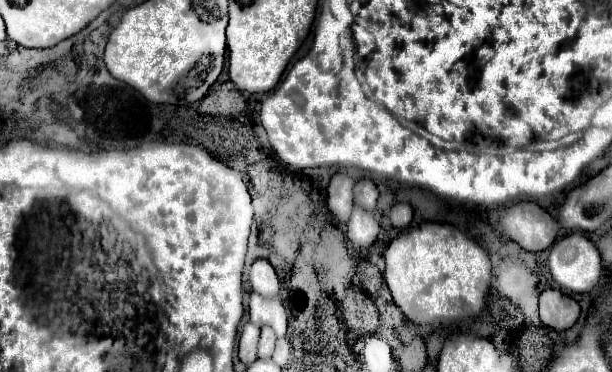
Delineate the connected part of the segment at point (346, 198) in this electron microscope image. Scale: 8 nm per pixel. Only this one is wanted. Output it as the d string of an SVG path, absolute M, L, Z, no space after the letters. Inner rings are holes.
M335 174L331 178L331 184L327 188L327 208L329 212L335 216L337 226L343 228L349 222L353 204L351 204L351 188L353 188L353 180L345 174Z

